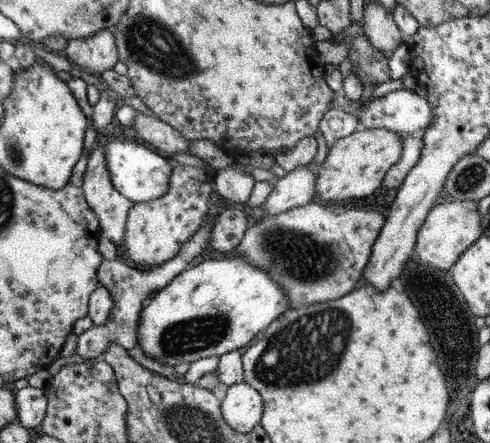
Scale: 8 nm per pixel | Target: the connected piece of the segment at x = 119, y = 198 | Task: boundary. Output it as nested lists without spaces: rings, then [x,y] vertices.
[[[100,145],[90,152],[88,156],[86,172],[84,173],[82,183],[82,192],[84,192],[84,196],[86,196],[86,202],[88,202],[90,210],[96,214],[96,218],[98,218],[98,222],[100,222],[102,236],[108,238],[108,240],[110,240],[112,244],[116,244],[117,247],[120,242],[124,242],[128,212],[130,212],[130,208],[134,206],[134,203],[125,196],[122,196],[120,192],[114,188],[112,178],[110,178],[110,172],[108,172],[108,166],[106,166],[104,146],[106,145]]]

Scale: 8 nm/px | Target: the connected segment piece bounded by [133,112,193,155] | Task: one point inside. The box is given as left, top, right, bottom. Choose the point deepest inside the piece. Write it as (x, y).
(162, 136)

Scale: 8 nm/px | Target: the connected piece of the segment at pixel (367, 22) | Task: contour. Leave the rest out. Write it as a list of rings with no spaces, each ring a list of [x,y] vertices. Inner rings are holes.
[[[365,2],[363,26],[361,32],[368,37],[368,42],[379,51],[394,52],[401,45],[402,34],[393,19],[393,13],[380,2]]]

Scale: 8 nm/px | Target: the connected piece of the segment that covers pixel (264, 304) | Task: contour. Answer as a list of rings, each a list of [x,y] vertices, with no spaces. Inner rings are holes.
[[[244,256],[210,258],[210,260],[202,260],[200,264],[196,264],[195,266],[191,265],[186,268],[184,272],[175,276],[167,287],[160,289],[154,298],[148,300],[147,304],[142,309],[140,320],[138,320],[136,340],[138,340],[138,344],[140,345],[143,354],[148,358],[157,361],[160,365],[172,366],[173,368],[180,363],[190,365],[192,362],[196,362],[202,358],[207,358],[208,356],[218,356],[220,358],[223,354],[228,354],[230,351],[244,348],[252,338],[256,337],[256,334],[260,332],[260,330],[266,330],[266,328],[268,328],[268,326],[270,326],[270,324],[272,324],[280,314],[284,314],[288,306],[290,306],[290,300],[288,300],[286,292],[280,288],[280,284],[278,284],[278,282],[276,282],[268,272],[264,272],[262,268],[252,266],[252,264],[248,262],[248,258],[244,258]]]

